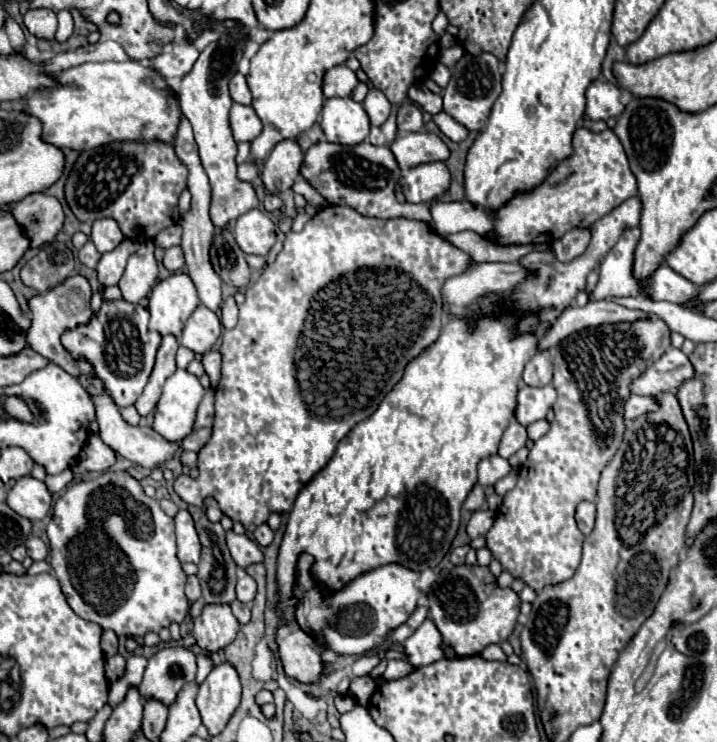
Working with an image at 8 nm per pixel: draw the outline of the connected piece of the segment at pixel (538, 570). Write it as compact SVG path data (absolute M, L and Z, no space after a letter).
M658 318L636 320L632 324L624 322L624 324L586 328L570 334L556 346L552 360L552 364L556 366L552 386L558 392L558 400L554 404L556 418L552 420L548 434L544 434L534 442L528 460L518 468L518 482L510 492L506 492L504 502L498 508L496 522L486 534L488 548L492 550L492 556L500 560L502 568L510 570L514 578L522 578L536 592L540 592L548 584L558 584L568 580L578 568L584 534L578 530L574 520L576 504L582 500L596 498L600 472L622 444L622 436L624 436L622 398L630 396L628 390L630 380L640 376L668 348L670 348L670 330Z

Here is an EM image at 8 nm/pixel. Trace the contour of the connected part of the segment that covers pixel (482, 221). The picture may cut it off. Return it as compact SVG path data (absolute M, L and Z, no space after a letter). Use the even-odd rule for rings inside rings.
M432 200L430 214L440 234L456 234L462 230L472 230L476 234L488 234L494 228L488 214L468 200L460 200L460 202Z

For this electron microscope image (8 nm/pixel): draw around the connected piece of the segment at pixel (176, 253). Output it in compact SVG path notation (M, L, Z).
M174 246L174 248L168 248L166 254L164 254L164 260L162 260L164 268L168 272L178 272L184 268L184 254L182 254L182 248L180 246Z

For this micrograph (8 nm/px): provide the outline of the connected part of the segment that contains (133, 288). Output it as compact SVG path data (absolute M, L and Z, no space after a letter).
M144 240L136 254L128 258L124 276L120 278L118 286L122 292L122 300L138 304L142 298L146 298L156 284L158 276L158 264L154 260L154 242Z

